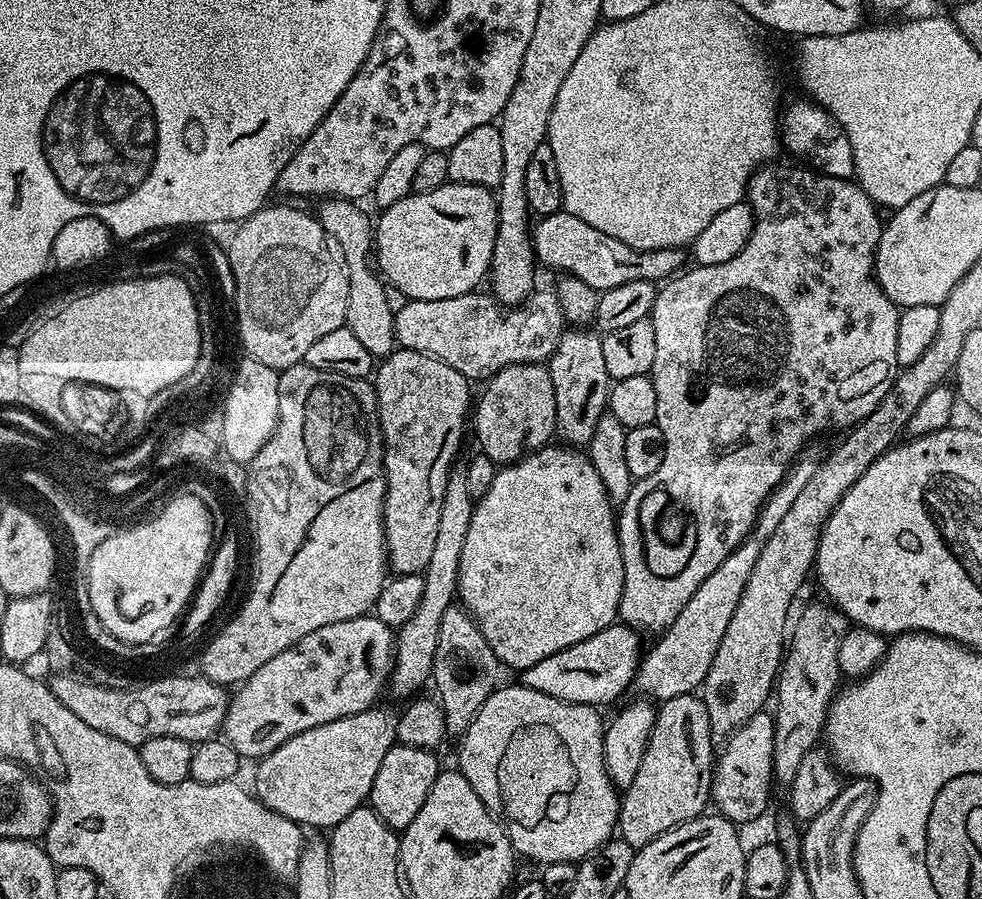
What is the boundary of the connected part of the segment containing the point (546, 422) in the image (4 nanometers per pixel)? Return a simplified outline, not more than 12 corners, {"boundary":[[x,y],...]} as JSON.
{"boundary":[[547,367],[491,373],[479,451],[515,464],[557,435]]}

